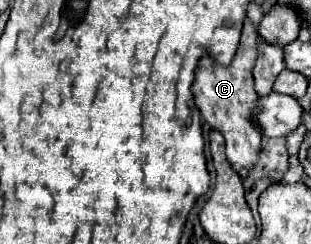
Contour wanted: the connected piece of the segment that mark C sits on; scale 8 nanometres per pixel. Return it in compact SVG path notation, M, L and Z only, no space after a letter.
M245 18L241 42L233 62L229 66L219 66L213 64L209 56L203 56L195 68L195 80L191 84L191 92L195 96L195 104L201 110L203 120L211 128L217 128L223 134L227 146L227 160L239 174L245 174L257 162L261 144L261 132L253 124L253 110L259 98L253 88L253 76L251 76L253 60L257 60L255 44L257 44L257 28L249 18Z

